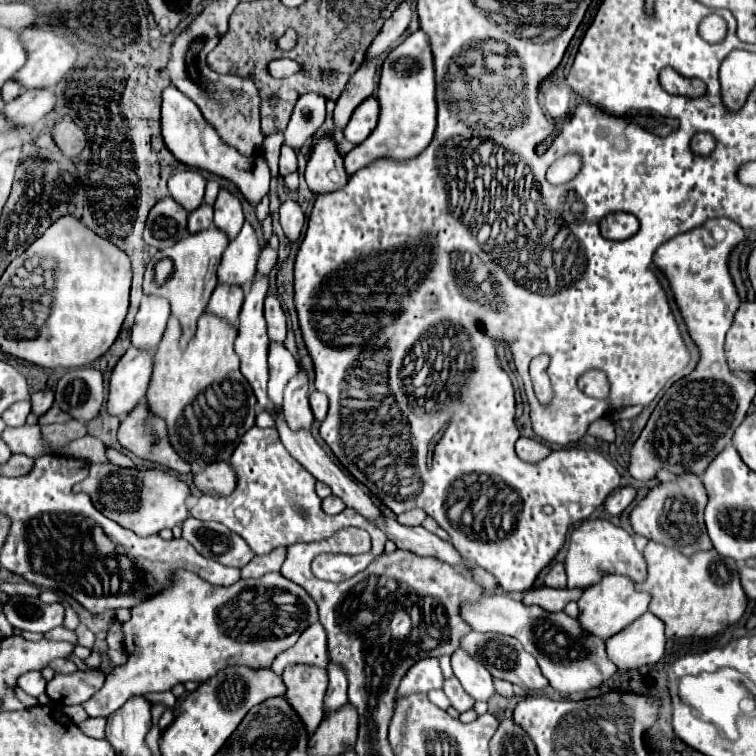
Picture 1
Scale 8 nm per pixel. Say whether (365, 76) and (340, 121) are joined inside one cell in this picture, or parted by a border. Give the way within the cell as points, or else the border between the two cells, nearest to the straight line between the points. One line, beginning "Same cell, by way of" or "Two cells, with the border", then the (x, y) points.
Same cell, by way of (354, 99)

